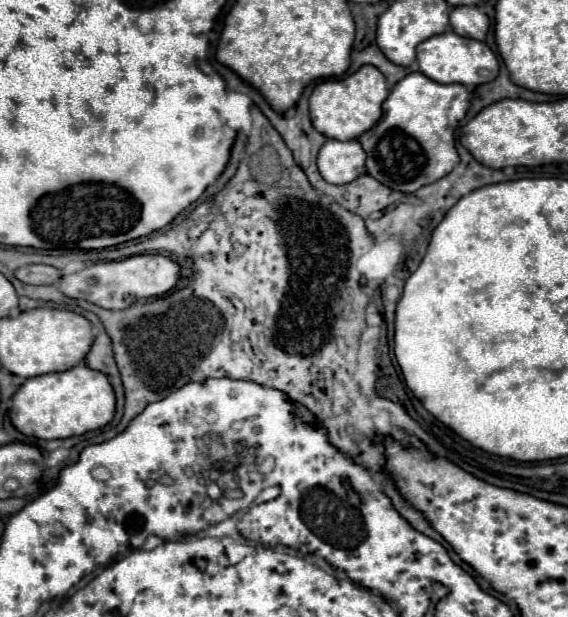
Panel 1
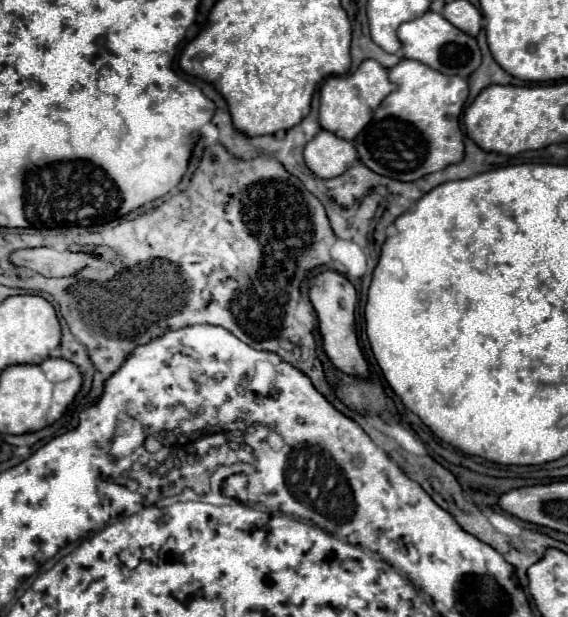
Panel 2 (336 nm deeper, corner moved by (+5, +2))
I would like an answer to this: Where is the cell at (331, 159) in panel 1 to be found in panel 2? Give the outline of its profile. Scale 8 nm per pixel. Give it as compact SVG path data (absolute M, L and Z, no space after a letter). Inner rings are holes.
M320 130L306 144L304 160L318 178L336 178L358 160L358 154L350 140L342 140L332 132Z

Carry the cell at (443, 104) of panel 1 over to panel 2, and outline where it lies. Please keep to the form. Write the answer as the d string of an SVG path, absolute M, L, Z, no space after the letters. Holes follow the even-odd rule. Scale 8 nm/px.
M408 58L392 66L388 76L396 84L396 90L382 100L370 124L354 138L360 162L372 172L400 182L412 182L450 164L458 164L464 158L458 118L468 98L468 82Z

